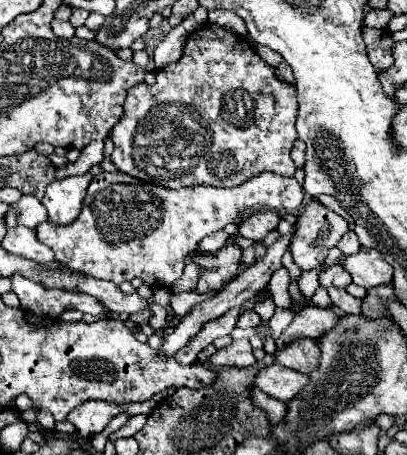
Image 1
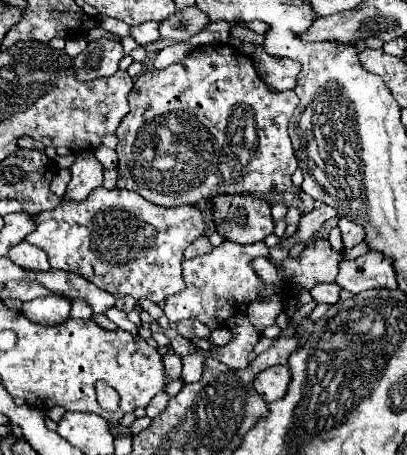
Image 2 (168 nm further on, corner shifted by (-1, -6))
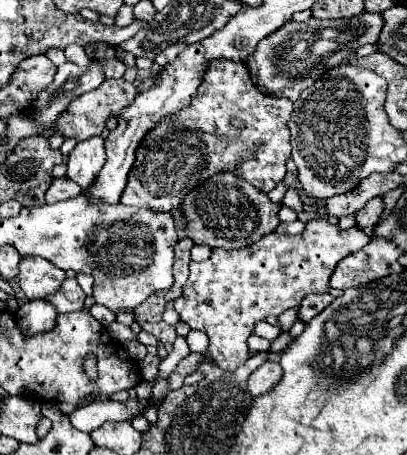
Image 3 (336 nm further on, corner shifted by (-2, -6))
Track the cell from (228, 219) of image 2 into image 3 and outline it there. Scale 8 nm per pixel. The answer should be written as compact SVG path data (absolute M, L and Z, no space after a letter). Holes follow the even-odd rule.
M218 172L212 178L200 182L182 200L182 216L186 220L184 232L196 246L238 250L258 242L262 236L274 232L280 224L278 210L282 206L272 202L264 192L256 190L246 180L232 172Z

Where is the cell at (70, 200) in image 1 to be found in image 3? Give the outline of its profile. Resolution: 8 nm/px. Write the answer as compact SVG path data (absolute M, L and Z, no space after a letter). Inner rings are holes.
M90 136L86 142L78 142L68 158L68 178L88 188L106 160L104 140L100 136Z

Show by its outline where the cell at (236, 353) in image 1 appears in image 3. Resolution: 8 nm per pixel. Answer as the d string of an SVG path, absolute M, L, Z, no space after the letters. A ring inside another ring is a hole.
M314 218L306 222L306 228L300 236L280 236L276 232L262 236L256 244L242 250L212 250L210 258L204 262L190 262L190 276L182 288L180 298L174 300L174 308L180 314L180 320L186 322L194 330L202 330L208 334L210 346L208 352L202 354L188 354L176 370L168 376L170 390L176 390L182 386L184 378L198 370L200 360L210 358L218 368L222 370L236 370L240 364L248 360L247 340L254 332L254 324L258 320L264 320L266 316L280 316L284 310L294 308L300 304L300 300L314 292L328 292L328 280L336 268L336 264L346 258L352 252L358 252L370 242L370 236L366 236L358 228L342 230L340 226L330 224L326 218Z

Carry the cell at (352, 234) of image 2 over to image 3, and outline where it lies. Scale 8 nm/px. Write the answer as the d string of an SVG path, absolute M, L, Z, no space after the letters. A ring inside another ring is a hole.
M376 196L360 212L356 212L356 226L372 228L380 220L382 212L384 212L384 200L382 196Z

